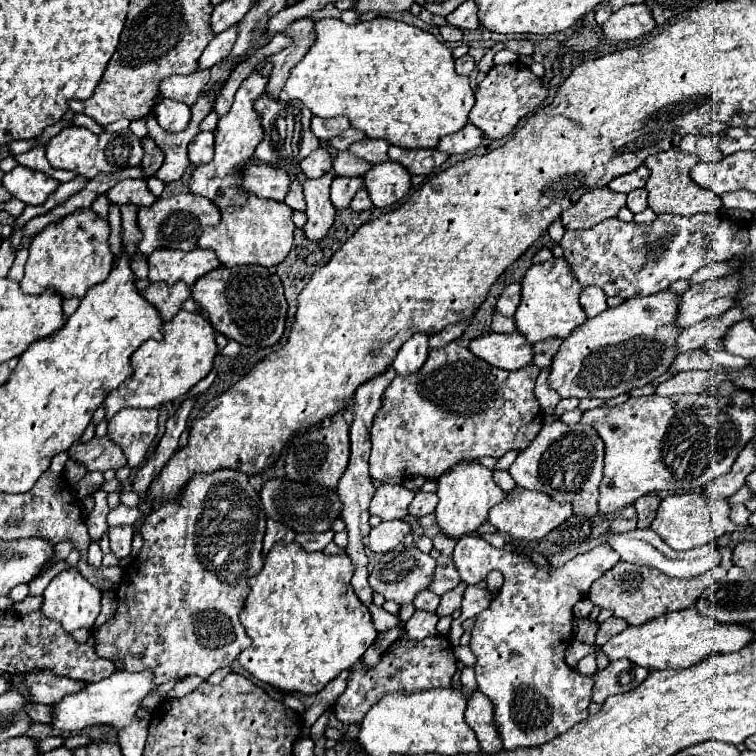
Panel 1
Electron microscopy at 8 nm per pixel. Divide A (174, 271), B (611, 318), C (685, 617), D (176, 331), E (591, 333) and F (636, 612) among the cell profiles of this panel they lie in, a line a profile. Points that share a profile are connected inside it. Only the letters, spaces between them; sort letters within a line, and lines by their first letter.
A
B E
C
D
F

